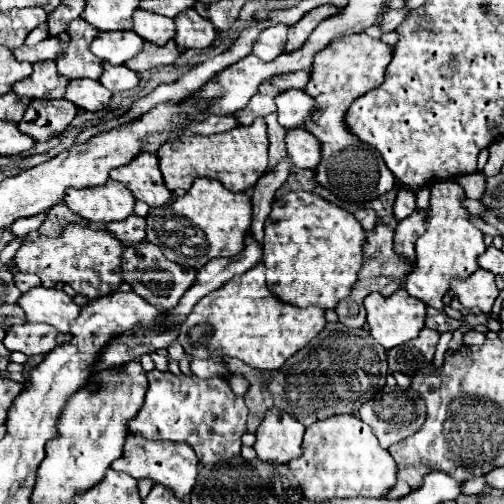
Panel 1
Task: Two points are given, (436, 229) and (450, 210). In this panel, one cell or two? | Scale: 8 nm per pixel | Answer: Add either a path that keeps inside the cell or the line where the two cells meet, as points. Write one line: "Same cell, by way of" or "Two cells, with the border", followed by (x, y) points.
Same cell, by way of (448, 223)

